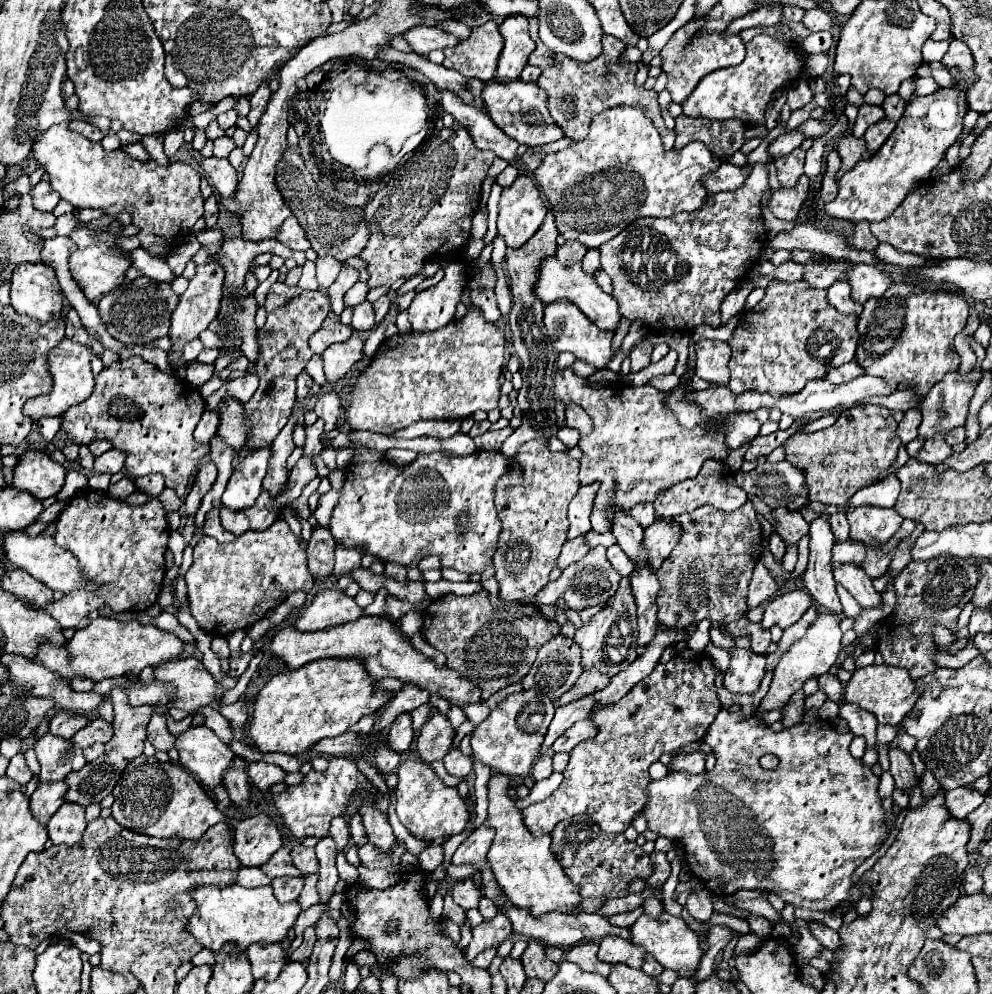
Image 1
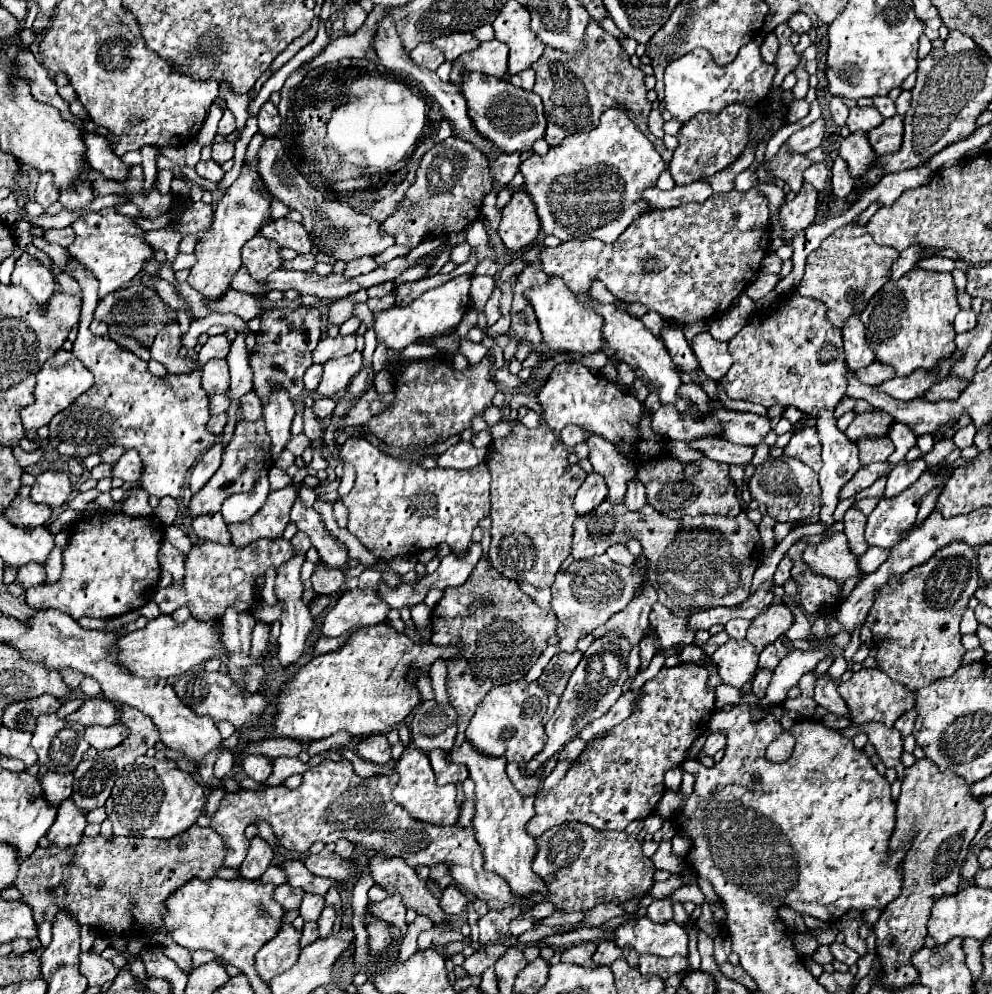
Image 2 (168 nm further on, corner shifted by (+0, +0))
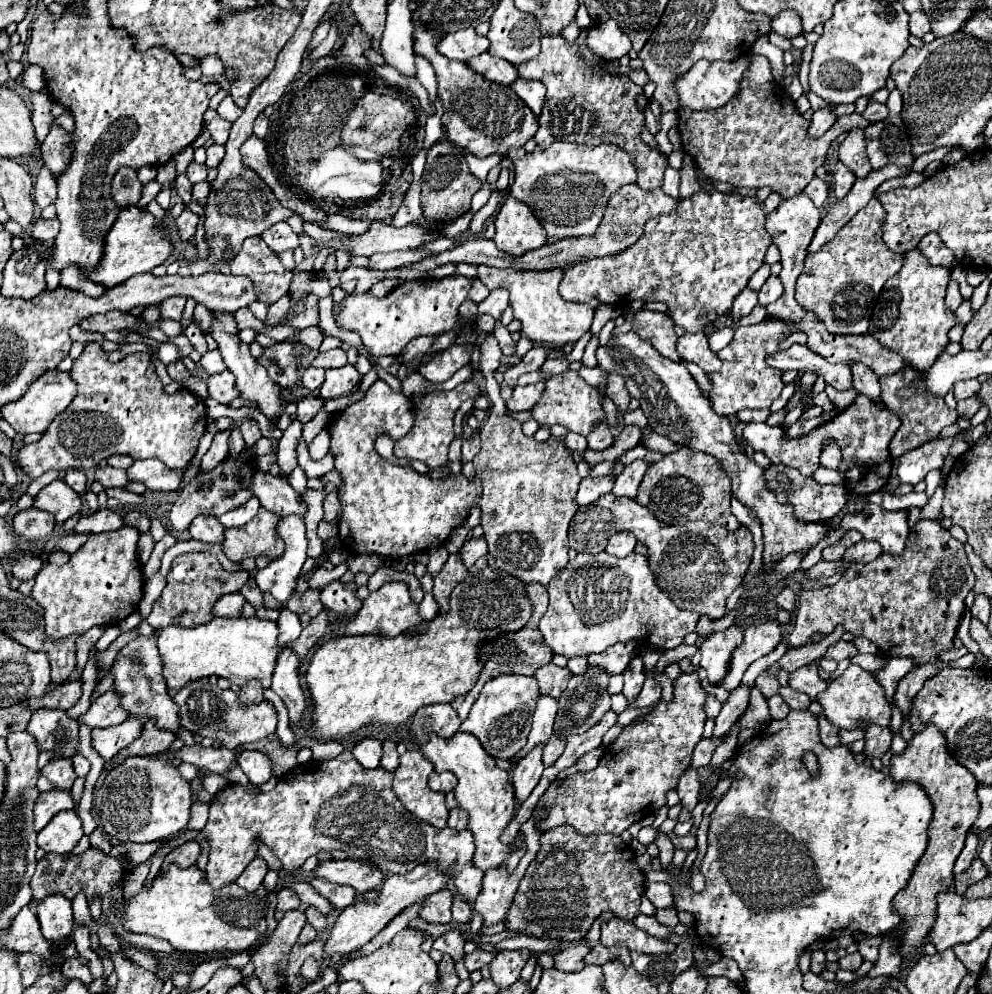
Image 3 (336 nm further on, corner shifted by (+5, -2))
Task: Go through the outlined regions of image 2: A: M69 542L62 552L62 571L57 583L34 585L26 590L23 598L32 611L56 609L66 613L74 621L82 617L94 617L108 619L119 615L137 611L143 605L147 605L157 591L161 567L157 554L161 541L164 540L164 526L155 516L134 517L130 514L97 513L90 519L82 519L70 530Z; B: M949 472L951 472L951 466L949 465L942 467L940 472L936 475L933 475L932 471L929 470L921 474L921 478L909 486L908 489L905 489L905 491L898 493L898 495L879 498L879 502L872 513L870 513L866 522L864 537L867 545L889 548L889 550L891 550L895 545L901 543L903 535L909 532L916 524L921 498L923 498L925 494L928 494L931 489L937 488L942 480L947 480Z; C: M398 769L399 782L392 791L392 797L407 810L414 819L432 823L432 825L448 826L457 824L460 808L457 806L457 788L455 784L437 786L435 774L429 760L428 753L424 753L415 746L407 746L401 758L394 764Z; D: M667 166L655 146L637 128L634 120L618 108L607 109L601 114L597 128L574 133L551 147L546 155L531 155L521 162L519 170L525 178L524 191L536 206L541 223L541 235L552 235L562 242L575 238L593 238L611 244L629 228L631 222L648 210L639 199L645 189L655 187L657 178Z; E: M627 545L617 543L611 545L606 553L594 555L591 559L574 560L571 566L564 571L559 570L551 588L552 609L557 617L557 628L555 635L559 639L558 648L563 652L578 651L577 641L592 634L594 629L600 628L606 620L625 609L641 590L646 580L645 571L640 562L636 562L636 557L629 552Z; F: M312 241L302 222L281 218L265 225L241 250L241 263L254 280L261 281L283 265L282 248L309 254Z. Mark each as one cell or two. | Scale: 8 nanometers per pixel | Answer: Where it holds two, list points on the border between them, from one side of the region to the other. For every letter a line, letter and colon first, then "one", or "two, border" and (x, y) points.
A: one
B: one
C: one
D: one
E: two, border (606, 553), (617, 563), (629, 564), (635, 562)
F: two, border (260, 233), (271, 240), (282, 247)

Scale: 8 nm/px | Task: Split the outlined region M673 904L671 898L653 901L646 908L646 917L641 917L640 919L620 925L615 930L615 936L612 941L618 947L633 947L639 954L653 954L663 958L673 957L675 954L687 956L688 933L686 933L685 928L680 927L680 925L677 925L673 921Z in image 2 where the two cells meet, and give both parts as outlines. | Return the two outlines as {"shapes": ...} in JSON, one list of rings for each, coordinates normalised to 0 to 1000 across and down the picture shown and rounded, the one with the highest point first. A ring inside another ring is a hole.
{"shapes":[[[[676,903],[662,904],[651,913],[651,923],[661,929],[670,930],[670,928],[676,928],[679,920],[678,909]]],[[[654,923],[634,927],[620,936],[618,948],[623,953],[635,952],[644,960],[658,960],[673,964],[680,960],[693,962],[694,939],[681,928],[670,930],[656,927]]]]}

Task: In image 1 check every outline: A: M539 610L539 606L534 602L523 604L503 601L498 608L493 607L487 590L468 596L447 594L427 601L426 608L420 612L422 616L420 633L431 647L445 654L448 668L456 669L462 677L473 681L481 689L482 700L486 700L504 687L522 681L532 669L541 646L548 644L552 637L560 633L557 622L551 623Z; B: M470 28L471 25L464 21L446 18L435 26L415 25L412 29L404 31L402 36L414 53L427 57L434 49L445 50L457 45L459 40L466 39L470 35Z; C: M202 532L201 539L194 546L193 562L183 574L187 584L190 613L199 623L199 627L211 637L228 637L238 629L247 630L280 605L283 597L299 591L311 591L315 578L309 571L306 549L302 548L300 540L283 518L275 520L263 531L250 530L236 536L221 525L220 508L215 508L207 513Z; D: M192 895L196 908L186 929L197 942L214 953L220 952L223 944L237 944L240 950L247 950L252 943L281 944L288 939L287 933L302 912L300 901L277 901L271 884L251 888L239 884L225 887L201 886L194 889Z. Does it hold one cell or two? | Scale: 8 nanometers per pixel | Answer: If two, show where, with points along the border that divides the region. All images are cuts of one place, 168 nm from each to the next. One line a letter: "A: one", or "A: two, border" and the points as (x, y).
A: one
B: two, border (434, 26), (451, 32), (460, 39)
C: two, border (203, 534), (210, 535), (221, 543), (227, 543), (237, 538)
D: one

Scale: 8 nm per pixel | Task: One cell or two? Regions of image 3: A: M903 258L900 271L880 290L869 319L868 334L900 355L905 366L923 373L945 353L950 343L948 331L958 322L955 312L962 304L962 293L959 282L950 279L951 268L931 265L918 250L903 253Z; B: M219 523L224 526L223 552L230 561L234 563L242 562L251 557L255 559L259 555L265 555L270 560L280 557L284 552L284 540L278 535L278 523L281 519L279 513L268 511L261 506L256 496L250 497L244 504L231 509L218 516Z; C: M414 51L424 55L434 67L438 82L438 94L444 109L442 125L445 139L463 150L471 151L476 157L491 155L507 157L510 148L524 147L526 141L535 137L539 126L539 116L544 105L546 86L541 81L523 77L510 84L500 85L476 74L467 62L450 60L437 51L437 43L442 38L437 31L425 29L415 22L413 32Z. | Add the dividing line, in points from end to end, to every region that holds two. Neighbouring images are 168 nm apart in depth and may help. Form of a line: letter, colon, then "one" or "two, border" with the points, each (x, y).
A: two, border (950, 279), (946, 285), (944, 303), (954, 312)
B: two, border (261, 506), (248, 522), (239, 527), (225, 528)
C: two, border (510, 86), (523, 101), (538, 116)

